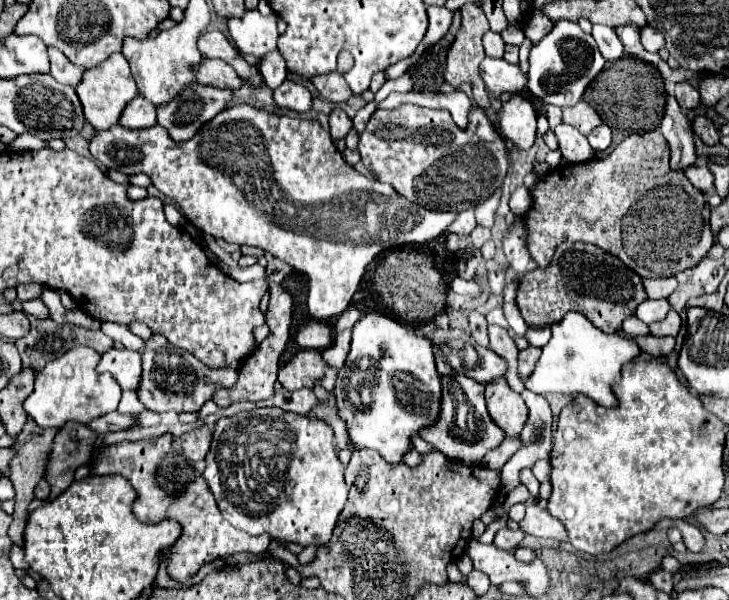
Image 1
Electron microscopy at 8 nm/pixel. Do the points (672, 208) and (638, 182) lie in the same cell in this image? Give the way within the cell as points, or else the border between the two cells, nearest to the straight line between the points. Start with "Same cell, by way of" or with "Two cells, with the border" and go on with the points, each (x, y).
Same cell, by way of (652, 200)

